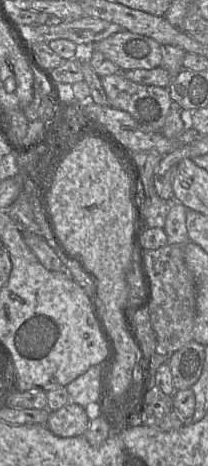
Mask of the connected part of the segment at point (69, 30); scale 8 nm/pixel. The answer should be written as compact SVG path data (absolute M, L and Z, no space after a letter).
M83 16L73 21L62 21L58 25L32 25L43 41L67 39L77 44L96 43L125 30L116 23L100 18Z

